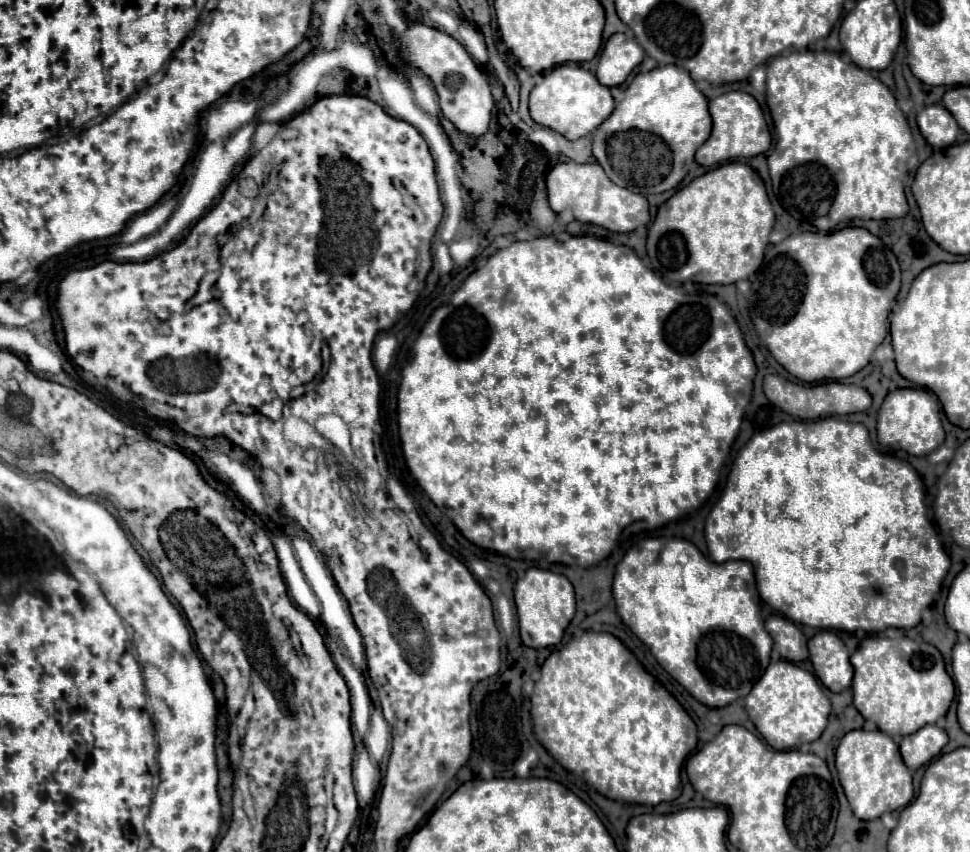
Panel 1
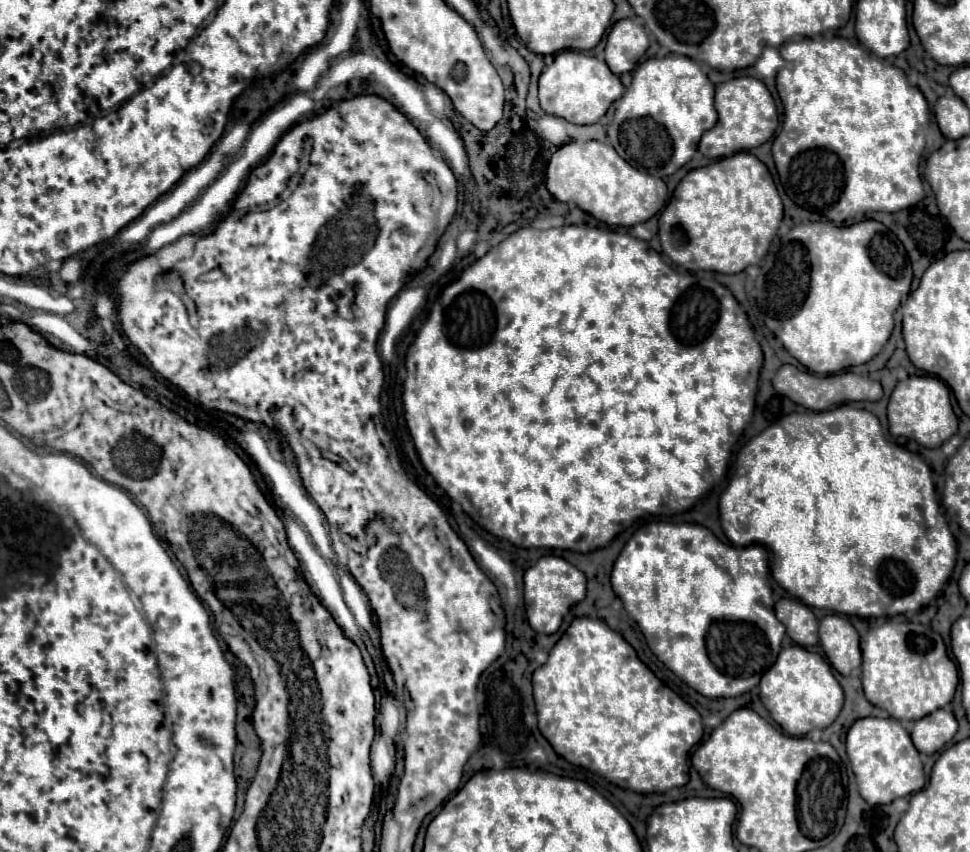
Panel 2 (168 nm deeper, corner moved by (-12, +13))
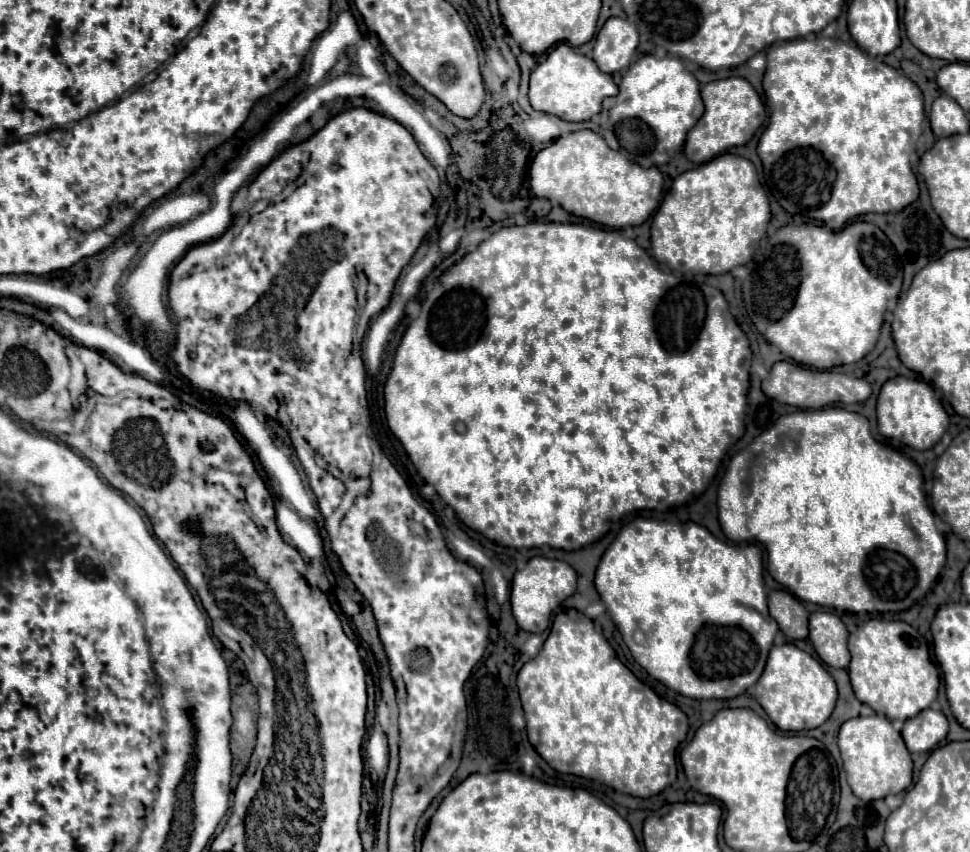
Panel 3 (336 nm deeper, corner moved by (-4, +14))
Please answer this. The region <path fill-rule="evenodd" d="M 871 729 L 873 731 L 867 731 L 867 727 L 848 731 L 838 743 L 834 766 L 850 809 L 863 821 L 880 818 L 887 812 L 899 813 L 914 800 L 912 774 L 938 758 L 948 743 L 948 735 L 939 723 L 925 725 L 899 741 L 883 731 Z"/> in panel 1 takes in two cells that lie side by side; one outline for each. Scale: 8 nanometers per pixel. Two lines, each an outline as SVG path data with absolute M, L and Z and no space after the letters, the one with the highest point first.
M939 723L925 725L915 733L899 739L900 754L907 768L914 773L921 766L938 758L947 743L948 735L944 731L943 725Z
M875 728L854 729L840 739L836 748L835 768L848 804L859 820L880 818L887 812L899 813L914 800L912 770L907 768L900 754L899 741Z

